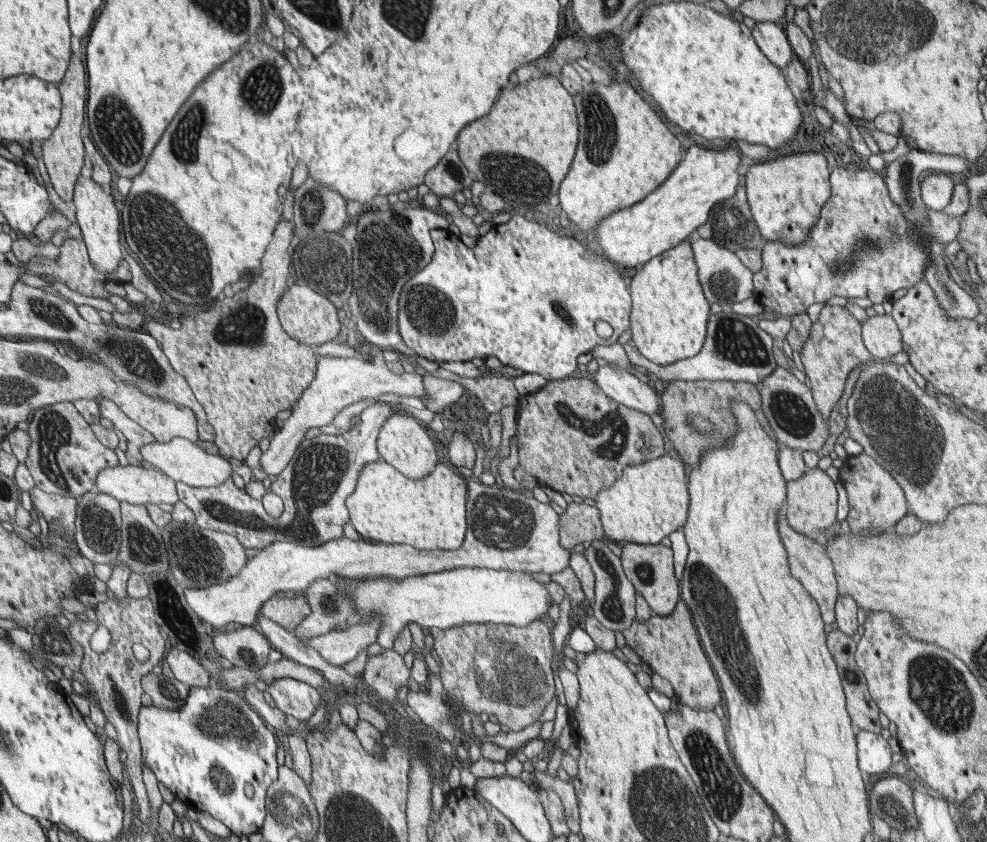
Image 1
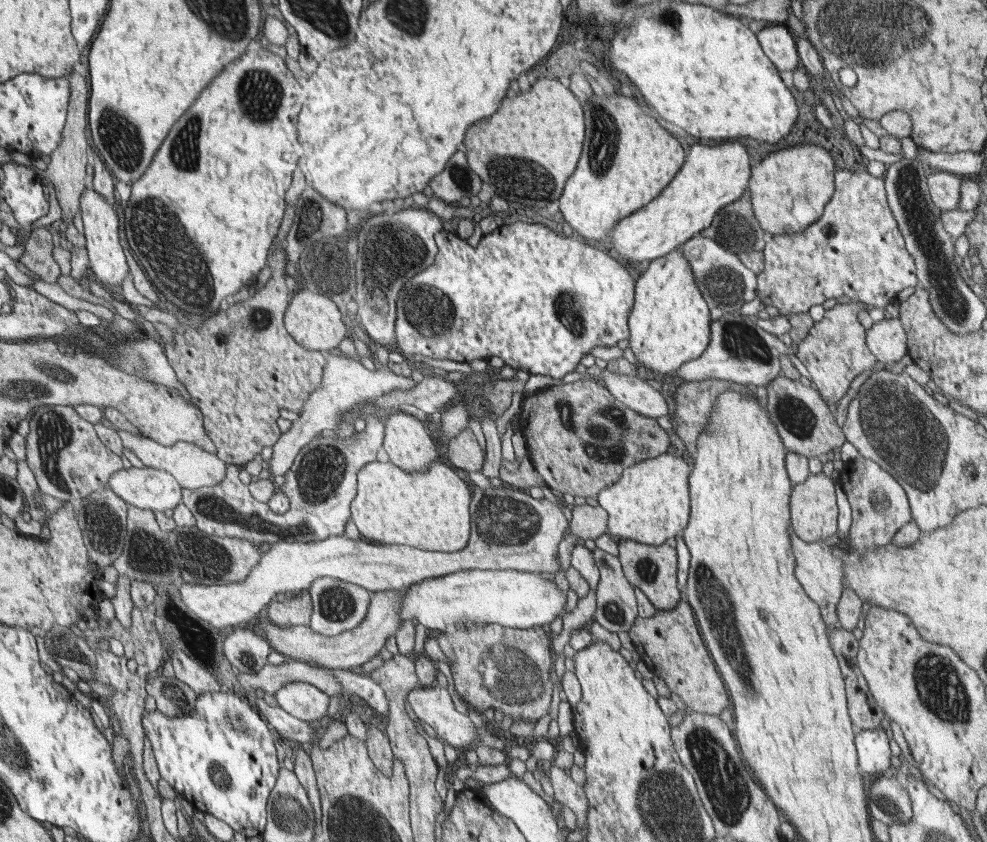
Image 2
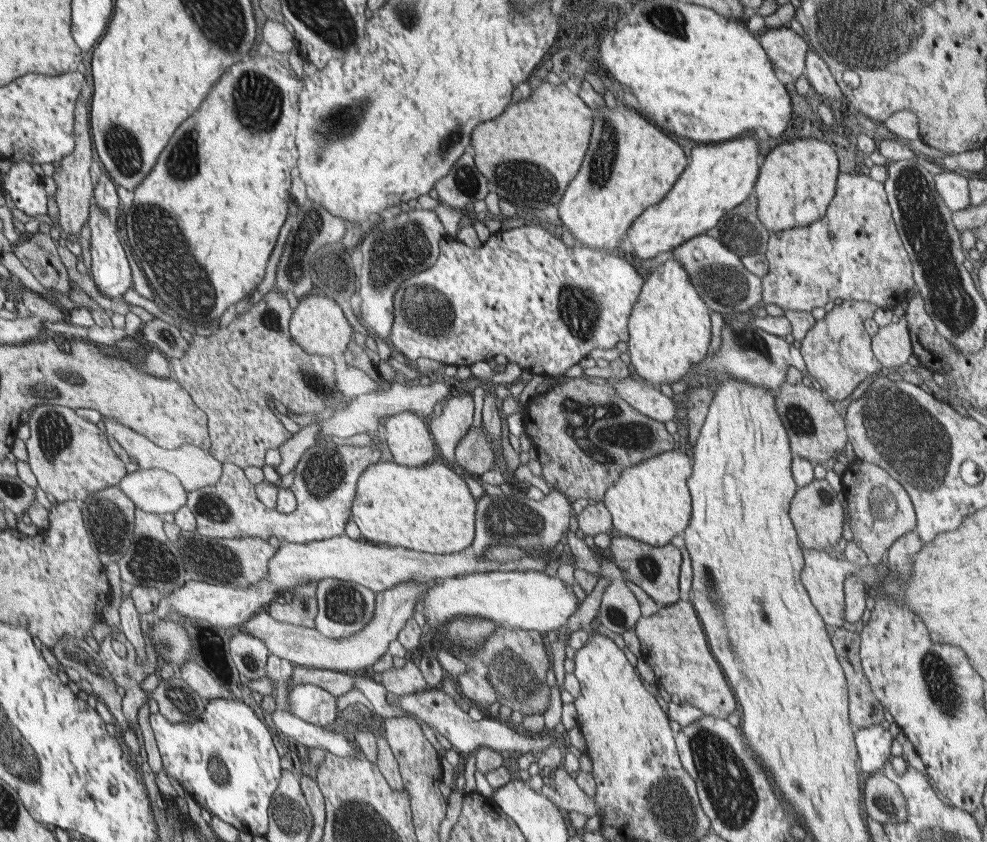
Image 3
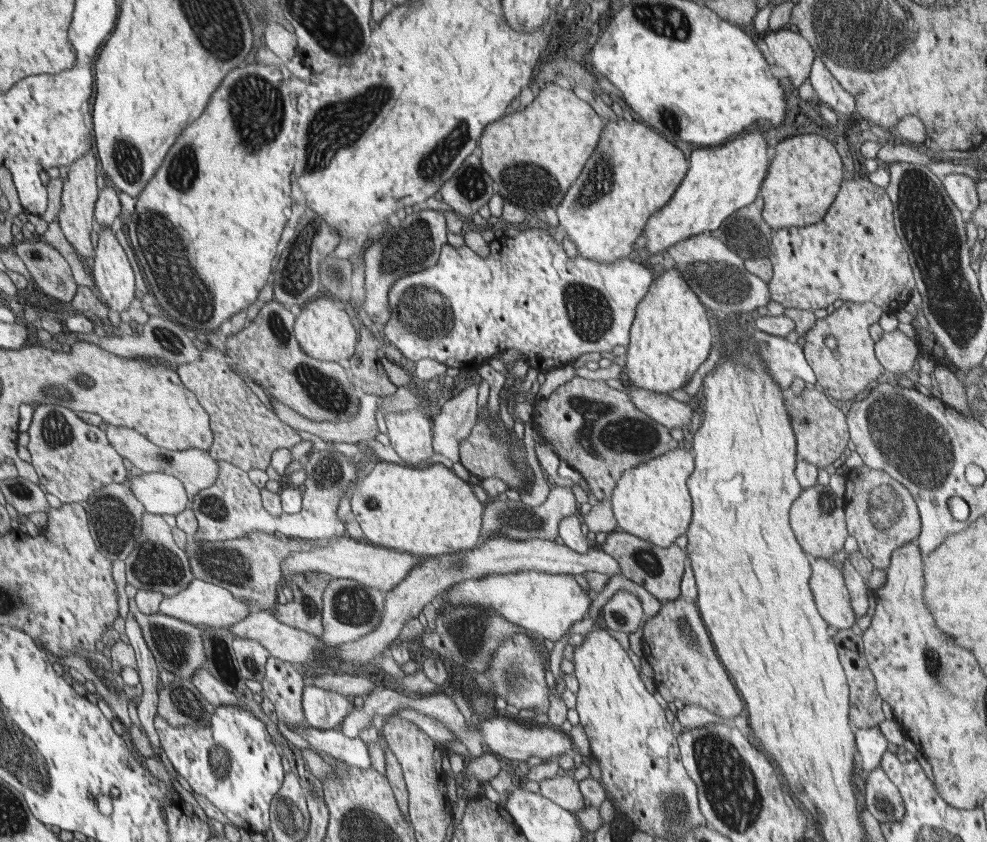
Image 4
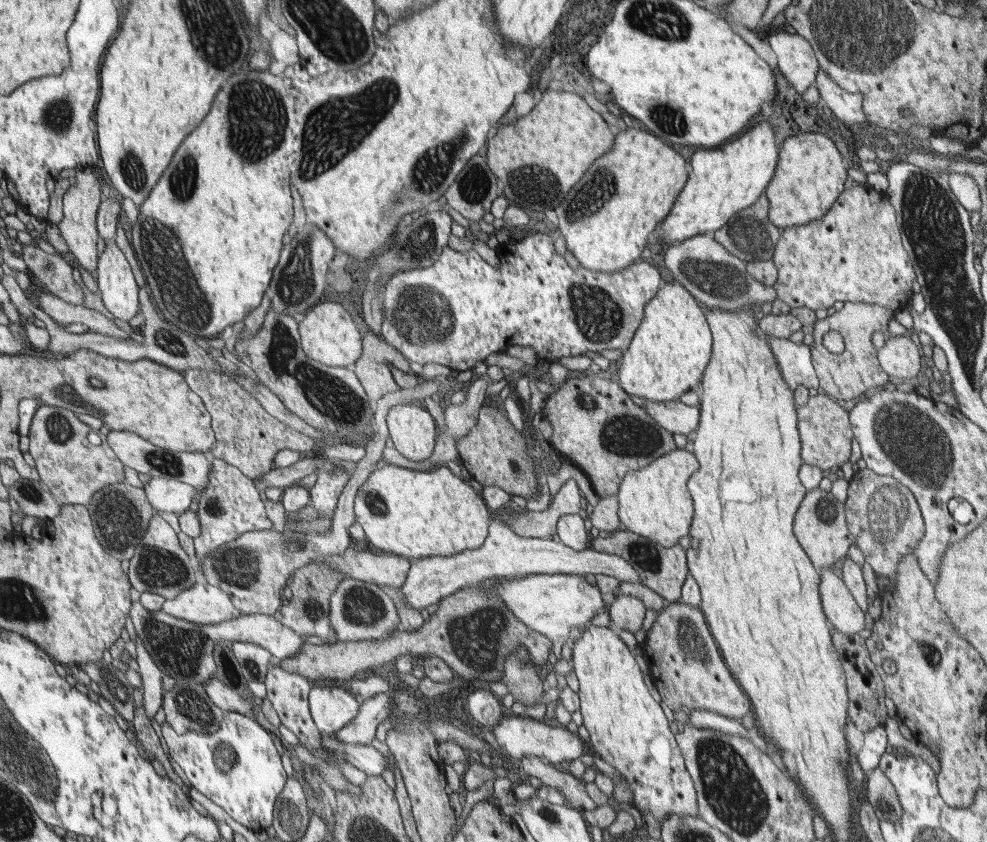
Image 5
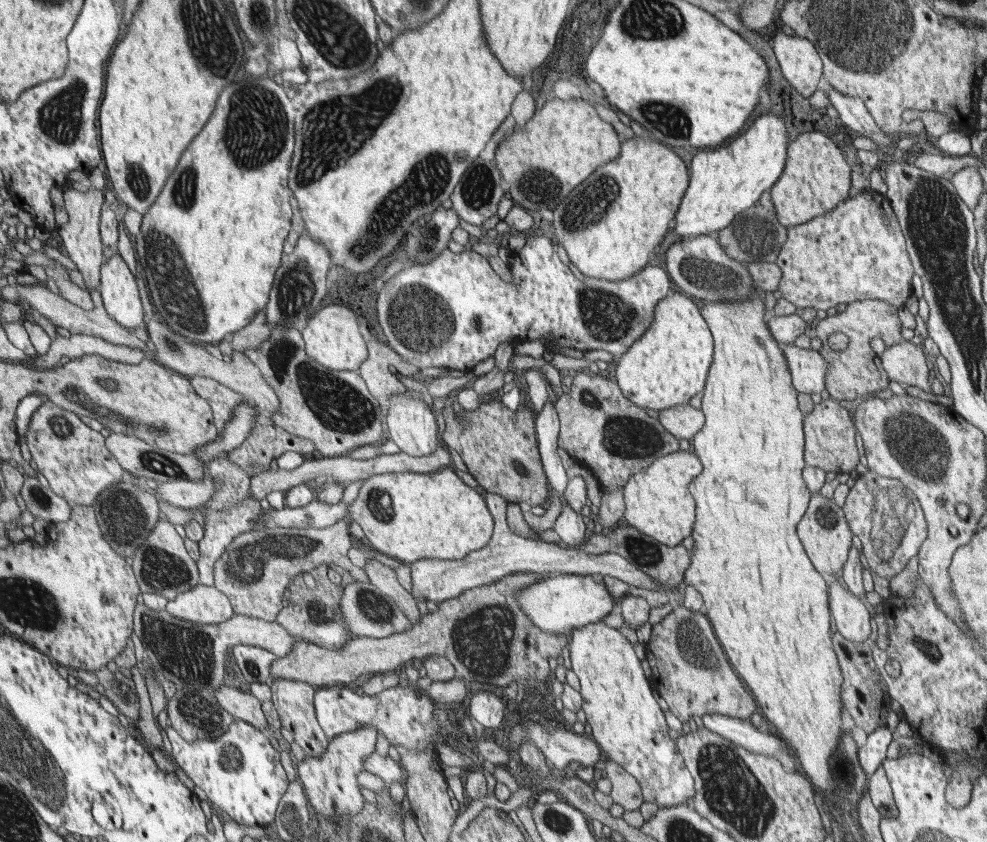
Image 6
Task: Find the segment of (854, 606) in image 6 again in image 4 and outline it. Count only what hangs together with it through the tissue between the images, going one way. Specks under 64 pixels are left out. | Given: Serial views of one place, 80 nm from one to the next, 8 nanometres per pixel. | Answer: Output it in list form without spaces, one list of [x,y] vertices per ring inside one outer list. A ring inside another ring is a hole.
[[[826,558],[810,560],[810,583],[814,600],[822,618],[832,630],[850,629],[856,624],[851,598],[845,586],[844,568],[839,568]]]

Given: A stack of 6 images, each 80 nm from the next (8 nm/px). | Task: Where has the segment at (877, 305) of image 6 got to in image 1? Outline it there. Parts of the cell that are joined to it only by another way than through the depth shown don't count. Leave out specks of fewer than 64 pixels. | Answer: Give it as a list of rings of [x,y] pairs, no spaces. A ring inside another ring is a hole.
[[[825,305],[819,318],[813,323],[800,354],[804,370],[807,373],[807,383],[810,386],[816,406],[822,416],[828,418],[835,414],[837,402],[844,392],[848,374],[860,366],[868,364],[873,354],[866,348],[861,335],[861,323],[852,316],[847,305]]]

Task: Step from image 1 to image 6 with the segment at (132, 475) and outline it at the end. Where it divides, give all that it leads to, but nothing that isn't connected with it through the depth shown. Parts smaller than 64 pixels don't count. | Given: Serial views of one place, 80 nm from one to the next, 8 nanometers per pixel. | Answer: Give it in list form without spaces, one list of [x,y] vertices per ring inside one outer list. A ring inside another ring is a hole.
[[[209,476],[198,481],[174,479],[158,485],[156,492],[152,492],[154,498],[158,502],[168,502],[182,510],[203,508],[204,503],[208,503],[216,495],[217,489]]]

